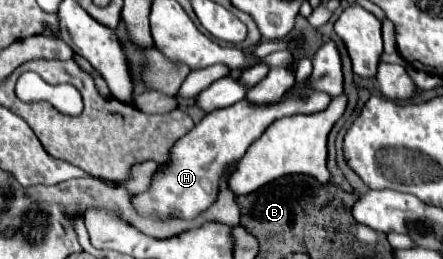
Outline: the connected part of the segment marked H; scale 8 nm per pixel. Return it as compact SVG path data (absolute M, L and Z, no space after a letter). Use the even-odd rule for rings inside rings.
M301 59L297 67L297 85L295 93L291 91L283 95L281 103L269 103L269 107L261 107L257 103L249 103L247 99L229 105L225 109L217 109L209 113L201 123L197 123L185 137L181 137L171 149L171 161L159 169L153 177L151 187L133 199L137 211L141 215L173 215L183 219L193 219L201 211L205 211L219 193L219 179L227 163L233 163L245 155L249 145L261 137L261 133L281 117L297 115L297 113L319 113L323 111L331 97L313 91L307 87L307 79L311 75L311 59Z

